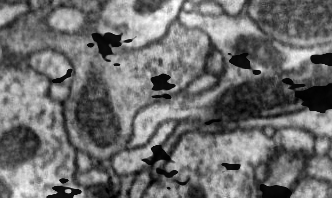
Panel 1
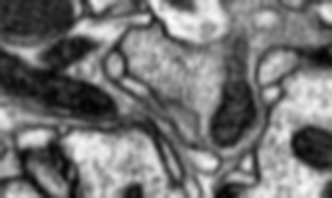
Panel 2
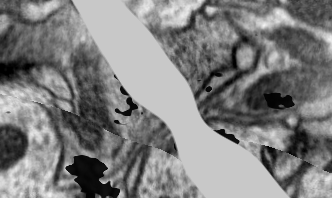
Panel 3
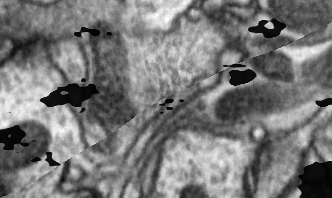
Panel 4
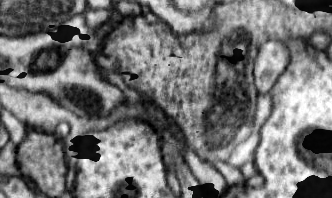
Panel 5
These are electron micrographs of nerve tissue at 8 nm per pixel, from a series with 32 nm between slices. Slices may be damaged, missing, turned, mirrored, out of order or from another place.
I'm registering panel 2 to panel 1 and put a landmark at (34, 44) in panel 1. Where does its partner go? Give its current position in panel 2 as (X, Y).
(297, 44)

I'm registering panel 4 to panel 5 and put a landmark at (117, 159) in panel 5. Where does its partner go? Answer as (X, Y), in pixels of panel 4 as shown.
(204, 164)

